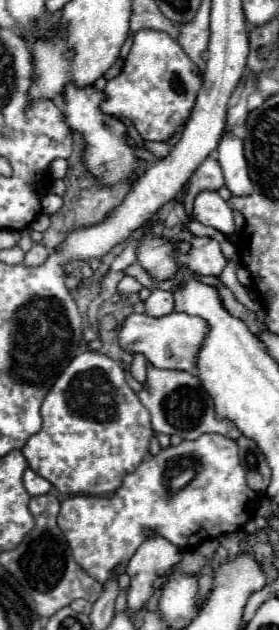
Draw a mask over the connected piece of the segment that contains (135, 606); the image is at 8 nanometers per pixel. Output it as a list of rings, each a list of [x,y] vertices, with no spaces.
[[[162,536],[148,538],[132,556],[126,574],[130,576],[128,612],[136,614],[154,594],[154,582],[182,558],[182,550]]]

